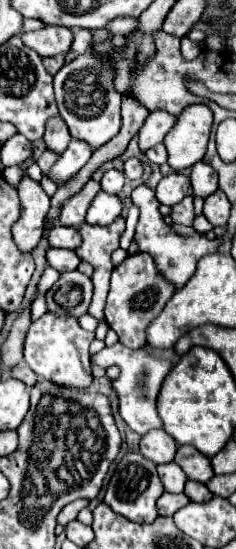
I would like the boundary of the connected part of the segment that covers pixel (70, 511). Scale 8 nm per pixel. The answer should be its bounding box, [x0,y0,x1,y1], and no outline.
[57,500,89,526]

